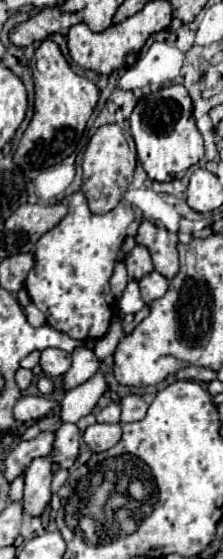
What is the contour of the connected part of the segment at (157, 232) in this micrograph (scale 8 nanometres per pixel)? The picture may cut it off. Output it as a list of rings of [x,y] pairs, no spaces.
[[[142,220],[138,234],[136,234],[136,244],[142,244],[148,248],[154,270],[160,272],[166,280],[172,280],[178,270],[180,270],[180,258],[178,258],[178,236],[168,232],[166,228],[158,228],[156,224]]]

